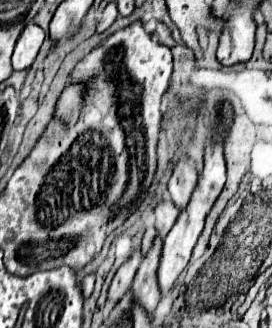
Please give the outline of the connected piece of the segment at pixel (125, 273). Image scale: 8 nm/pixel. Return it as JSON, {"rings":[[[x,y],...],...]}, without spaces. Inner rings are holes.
{"rings":[[[136,250],[116,272],[112,284],[110,284],[110,292],[108,292],[108,310],[112,308],[112,304],[116,304],[116,300],[120,300],[120,296],[130,288],[132,284],[132,276],[136,274],[136,268],[140,266],[140,260],[142,260],[142,254],[140,250]]]}

